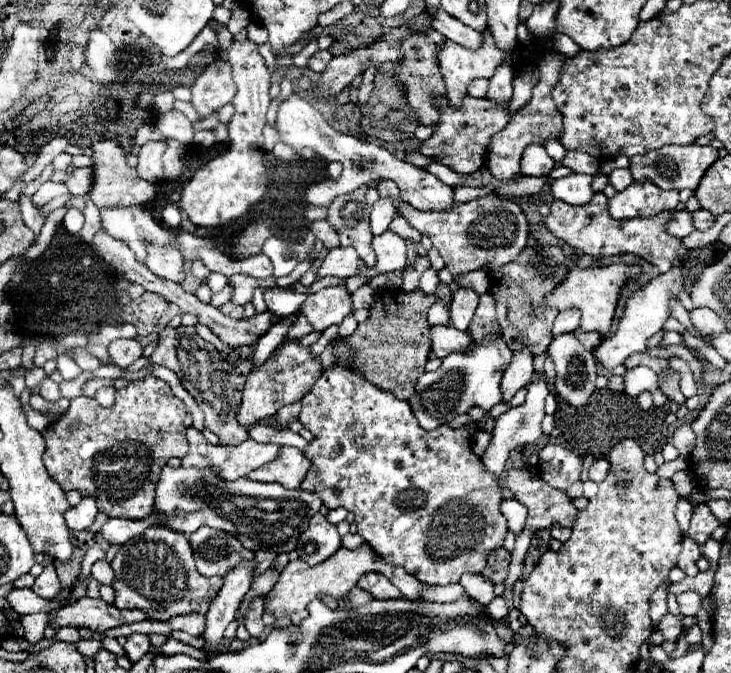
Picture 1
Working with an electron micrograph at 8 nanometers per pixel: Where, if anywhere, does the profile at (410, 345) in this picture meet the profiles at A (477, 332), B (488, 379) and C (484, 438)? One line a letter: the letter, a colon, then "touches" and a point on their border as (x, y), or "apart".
A: apart
B: touches (415, 385)
C: apart

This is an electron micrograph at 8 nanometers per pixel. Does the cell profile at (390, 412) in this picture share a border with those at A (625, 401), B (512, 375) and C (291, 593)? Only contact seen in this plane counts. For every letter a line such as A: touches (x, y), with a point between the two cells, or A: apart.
A: apart
B: apart
C: touches (393, 563)

